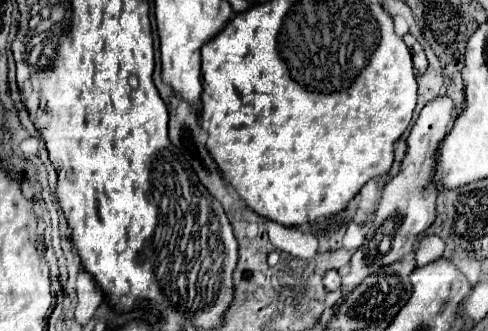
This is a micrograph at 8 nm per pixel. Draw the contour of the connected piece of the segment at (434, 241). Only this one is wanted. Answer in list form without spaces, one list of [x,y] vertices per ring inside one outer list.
[[[422,236],[416,248],[416,264],[426,266],[428,262],[440,258],[444,254],[444,242],[438,236]]]

